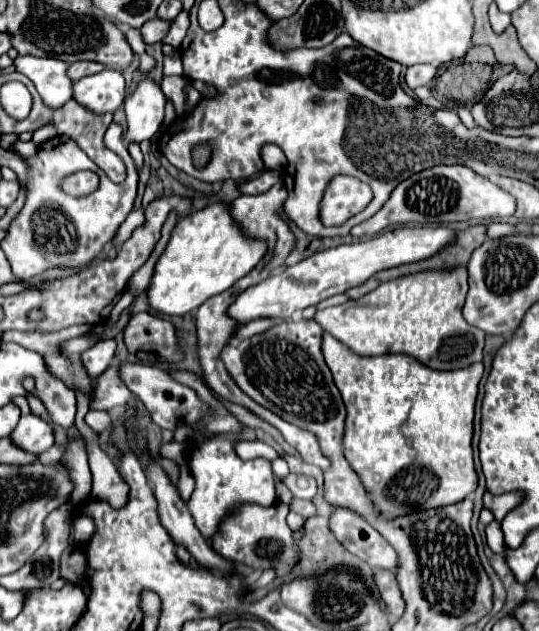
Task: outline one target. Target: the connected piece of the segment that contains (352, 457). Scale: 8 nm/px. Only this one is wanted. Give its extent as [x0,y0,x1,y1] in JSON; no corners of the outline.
[322,332,484,518]

